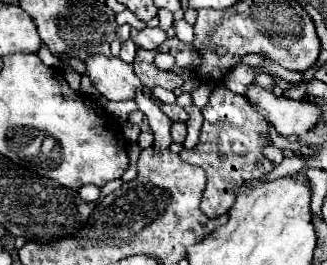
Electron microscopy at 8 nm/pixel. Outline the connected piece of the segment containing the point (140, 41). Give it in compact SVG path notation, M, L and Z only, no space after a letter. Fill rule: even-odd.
M155 27L155 29L143 29L143 31L135 31L135 29L131 29L131 39L133 39L133 43L137 45L137 47L141 47L141 49L155 49L155 47L159 47L165 39L167 39L167 35L165 35L165 31L163 29L159 29L159 27Z

